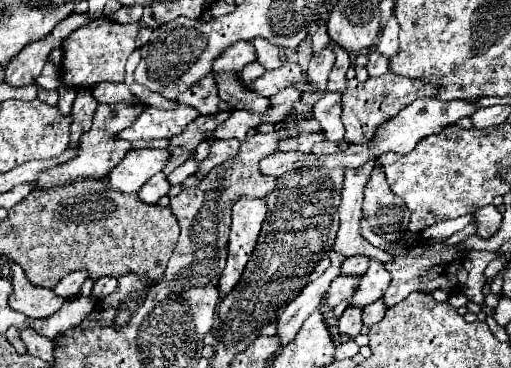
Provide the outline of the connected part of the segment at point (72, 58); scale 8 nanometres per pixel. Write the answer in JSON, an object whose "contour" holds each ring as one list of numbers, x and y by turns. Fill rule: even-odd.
{"contour":[[106,16,92,18,78,30,74,30,64,42,62,42,62,64,60,64,60,82,70,88,92,88,98,82,124,82,124,64,128,56,136,50,136,36,138,36,138,26,136,24,118,24,112,22]]}

